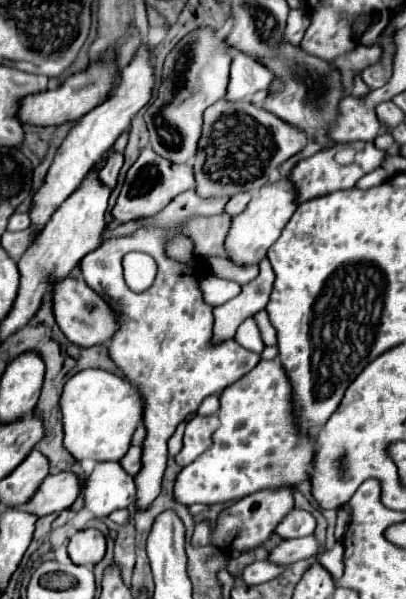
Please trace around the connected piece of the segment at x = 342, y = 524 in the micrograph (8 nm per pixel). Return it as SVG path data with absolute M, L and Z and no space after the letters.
M342 507L338 509L338 523L336 523L336 537L342 537L350 525L350 519L352 519L352 511L350 507Z

